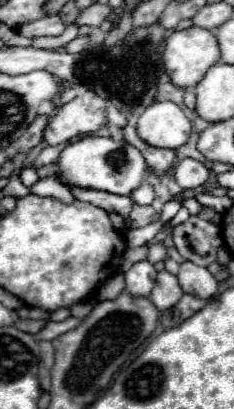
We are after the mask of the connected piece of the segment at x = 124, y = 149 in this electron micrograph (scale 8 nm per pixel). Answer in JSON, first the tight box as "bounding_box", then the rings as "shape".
{"bounding_box":[56,135,146,195],"shape":[[[86,135],[66,145],[66,149],[58,157],[56,167],[56,179],[64,185],[80,189],[98,189],[116,195],[130,195],[136,187],[140,187],[146,175],[146,161],[138,149],[134,149],[126,141],[114,141],[110,137],[98,135]]]}

